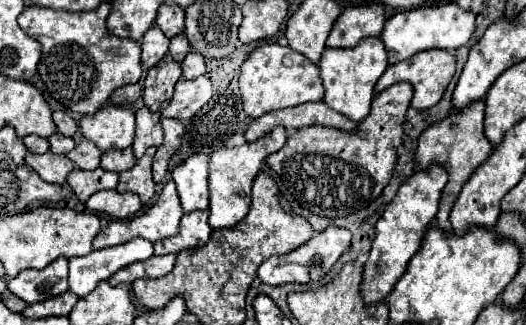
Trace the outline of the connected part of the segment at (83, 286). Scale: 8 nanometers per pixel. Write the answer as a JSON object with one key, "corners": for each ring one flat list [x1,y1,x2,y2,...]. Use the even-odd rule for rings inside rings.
{"corners":[[135,238,123,246,93,250,87,256,69,260,69,290,79,298,95,290,101,280,107,280,117,270,153,256,153,244,145,238]]}

